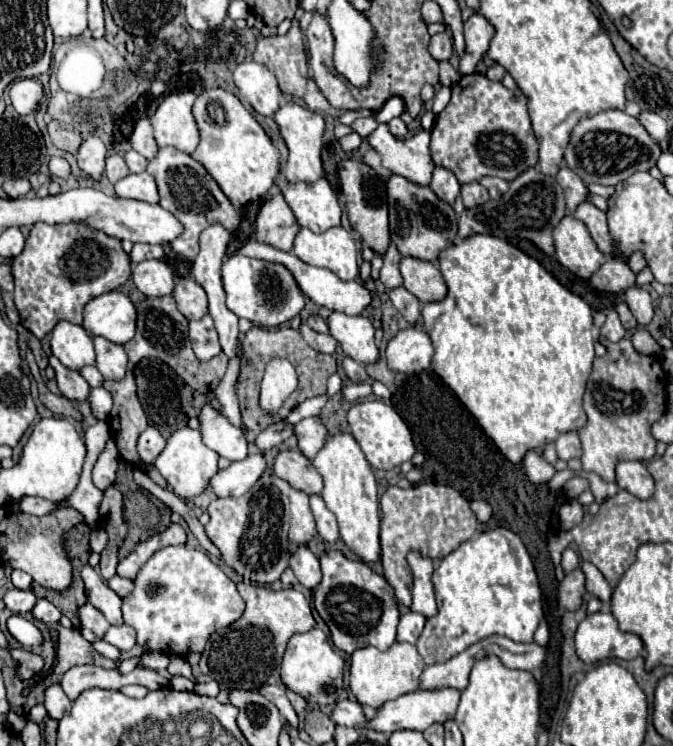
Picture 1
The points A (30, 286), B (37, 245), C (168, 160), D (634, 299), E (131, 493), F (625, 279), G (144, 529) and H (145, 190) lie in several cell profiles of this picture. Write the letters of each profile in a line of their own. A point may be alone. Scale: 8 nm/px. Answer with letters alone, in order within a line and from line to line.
A B
C
D
E G
F
H

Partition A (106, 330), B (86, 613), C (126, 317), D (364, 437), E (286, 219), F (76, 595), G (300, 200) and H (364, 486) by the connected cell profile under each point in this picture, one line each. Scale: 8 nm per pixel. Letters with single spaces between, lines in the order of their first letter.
A C
B
D
E
F
G
H

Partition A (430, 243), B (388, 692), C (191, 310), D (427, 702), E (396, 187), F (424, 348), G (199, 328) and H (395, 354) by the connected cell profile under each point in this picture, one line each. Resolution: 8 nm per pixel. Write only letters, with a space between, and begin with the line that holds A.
A E
B
C
D
F H
G

